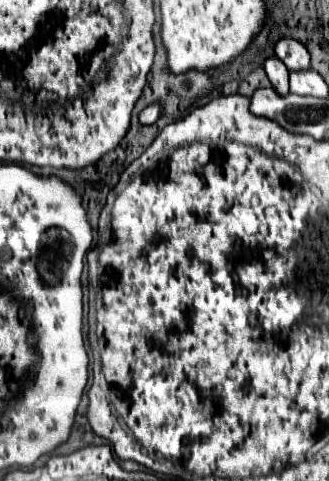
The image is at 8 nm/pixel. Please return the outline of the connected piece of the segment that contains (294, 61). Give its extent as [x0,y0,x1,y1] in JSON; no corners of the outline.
[276,38,310,72]

